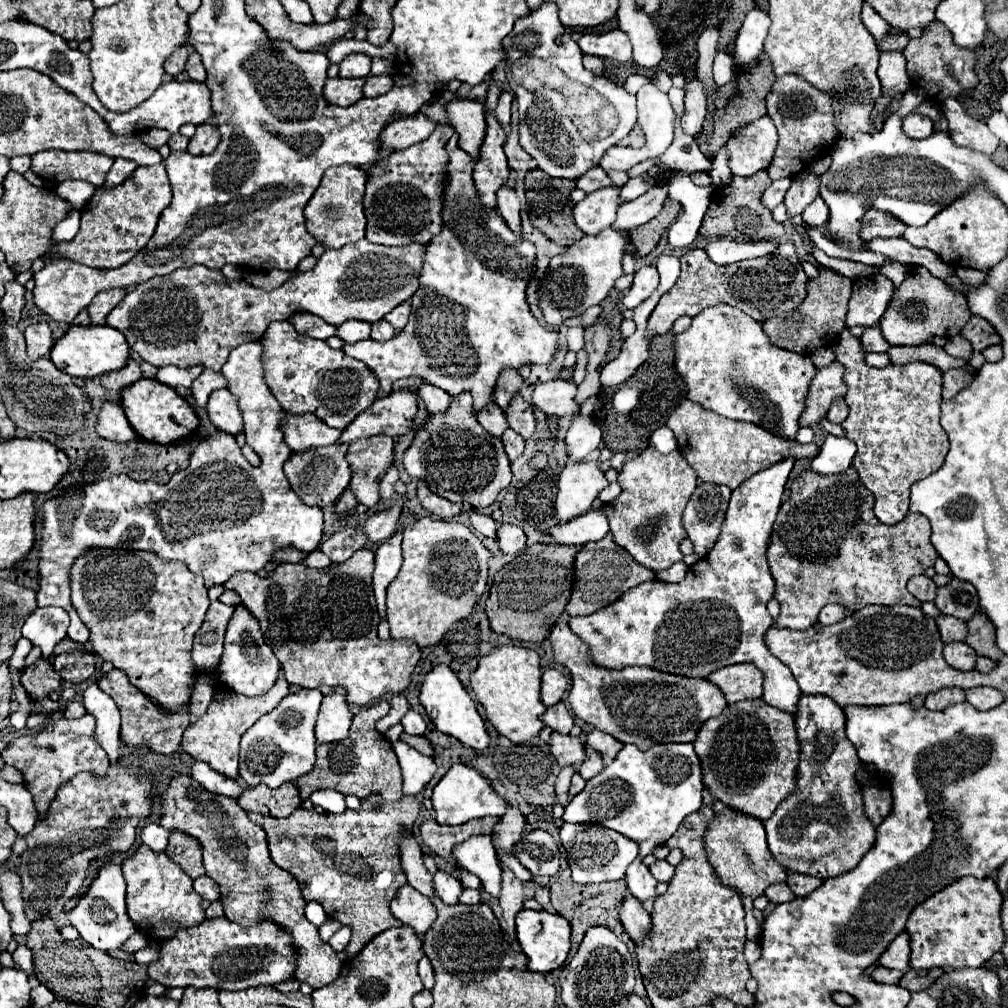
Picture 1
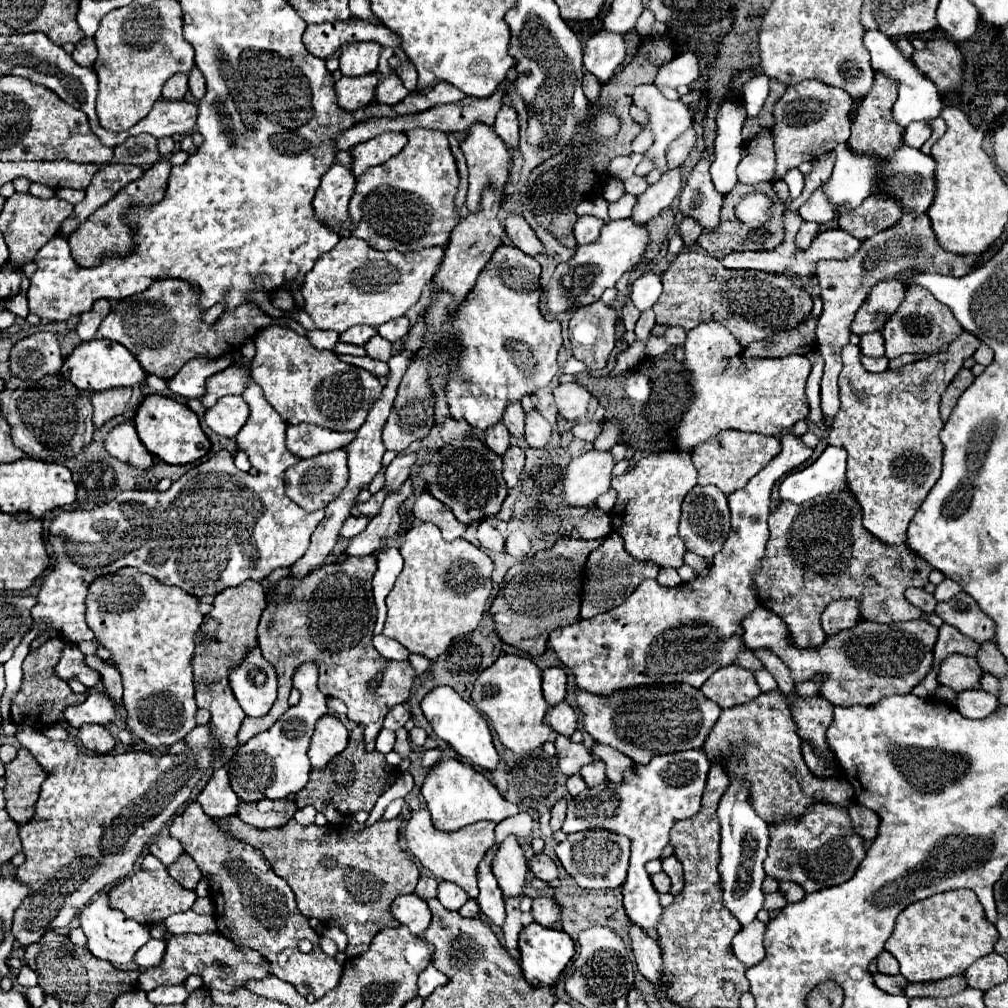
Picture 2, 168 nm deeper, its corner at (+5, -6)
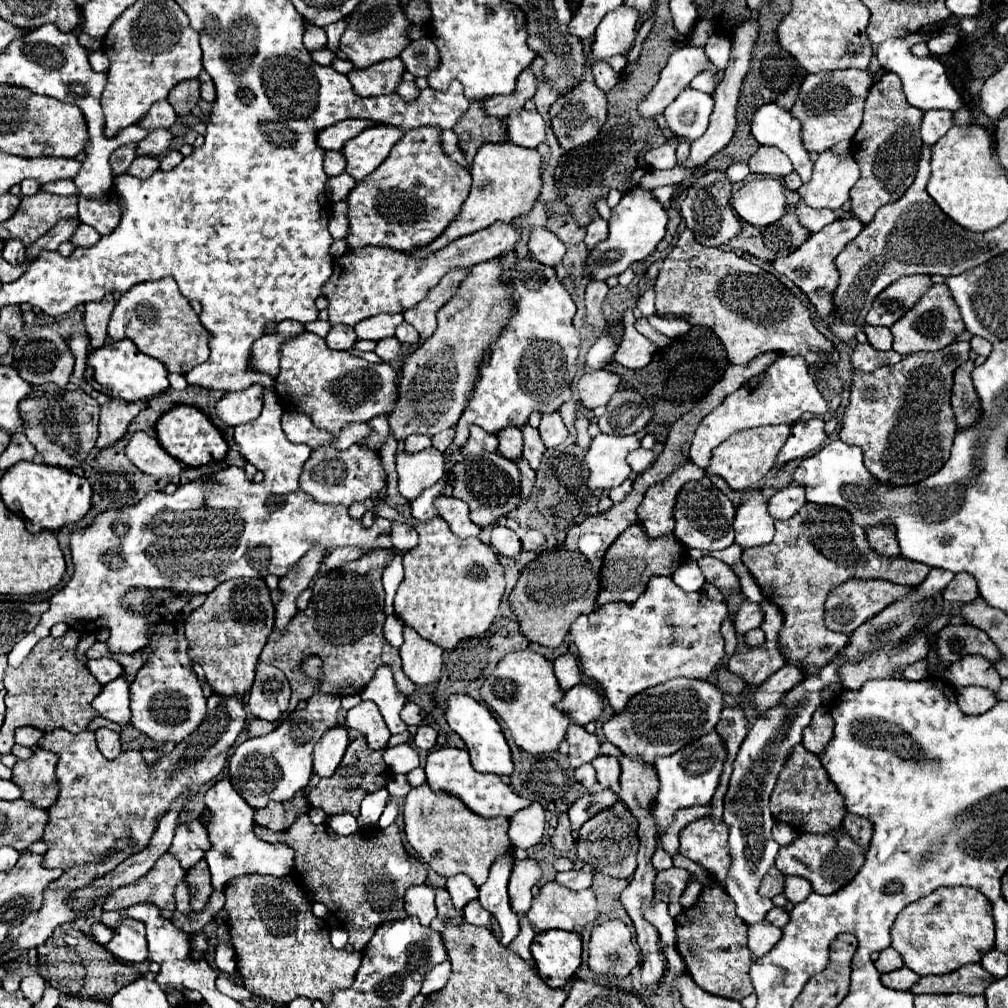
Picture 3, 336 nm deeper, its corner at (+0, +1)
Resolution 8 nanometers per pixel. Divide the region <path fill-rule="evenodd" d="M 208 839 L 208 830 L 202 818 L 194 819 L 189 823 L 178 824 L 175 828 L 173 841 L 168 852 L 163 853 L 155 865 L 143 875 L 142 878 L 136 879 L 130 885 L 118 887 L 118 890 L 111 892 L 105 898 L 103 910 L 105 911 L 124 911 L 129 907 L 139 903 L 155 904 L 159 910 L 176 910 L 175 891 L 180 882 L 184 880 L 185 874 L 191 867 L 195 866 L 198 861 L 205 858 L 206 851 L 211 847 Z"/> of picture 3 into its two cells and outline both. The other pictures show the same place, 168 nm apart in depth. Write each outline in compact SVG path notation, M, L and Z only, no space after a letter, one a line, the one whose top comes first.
M198 818L189 823L178 824L168 853L175 856L181 868L187 872L205 858L206 851L211 846L205 822Z
M163 853L155 865L130 885L118 887L105 898L103 910L124 911L139 903L155 904L159 910L176 910L175 891L186 871L175 856Z

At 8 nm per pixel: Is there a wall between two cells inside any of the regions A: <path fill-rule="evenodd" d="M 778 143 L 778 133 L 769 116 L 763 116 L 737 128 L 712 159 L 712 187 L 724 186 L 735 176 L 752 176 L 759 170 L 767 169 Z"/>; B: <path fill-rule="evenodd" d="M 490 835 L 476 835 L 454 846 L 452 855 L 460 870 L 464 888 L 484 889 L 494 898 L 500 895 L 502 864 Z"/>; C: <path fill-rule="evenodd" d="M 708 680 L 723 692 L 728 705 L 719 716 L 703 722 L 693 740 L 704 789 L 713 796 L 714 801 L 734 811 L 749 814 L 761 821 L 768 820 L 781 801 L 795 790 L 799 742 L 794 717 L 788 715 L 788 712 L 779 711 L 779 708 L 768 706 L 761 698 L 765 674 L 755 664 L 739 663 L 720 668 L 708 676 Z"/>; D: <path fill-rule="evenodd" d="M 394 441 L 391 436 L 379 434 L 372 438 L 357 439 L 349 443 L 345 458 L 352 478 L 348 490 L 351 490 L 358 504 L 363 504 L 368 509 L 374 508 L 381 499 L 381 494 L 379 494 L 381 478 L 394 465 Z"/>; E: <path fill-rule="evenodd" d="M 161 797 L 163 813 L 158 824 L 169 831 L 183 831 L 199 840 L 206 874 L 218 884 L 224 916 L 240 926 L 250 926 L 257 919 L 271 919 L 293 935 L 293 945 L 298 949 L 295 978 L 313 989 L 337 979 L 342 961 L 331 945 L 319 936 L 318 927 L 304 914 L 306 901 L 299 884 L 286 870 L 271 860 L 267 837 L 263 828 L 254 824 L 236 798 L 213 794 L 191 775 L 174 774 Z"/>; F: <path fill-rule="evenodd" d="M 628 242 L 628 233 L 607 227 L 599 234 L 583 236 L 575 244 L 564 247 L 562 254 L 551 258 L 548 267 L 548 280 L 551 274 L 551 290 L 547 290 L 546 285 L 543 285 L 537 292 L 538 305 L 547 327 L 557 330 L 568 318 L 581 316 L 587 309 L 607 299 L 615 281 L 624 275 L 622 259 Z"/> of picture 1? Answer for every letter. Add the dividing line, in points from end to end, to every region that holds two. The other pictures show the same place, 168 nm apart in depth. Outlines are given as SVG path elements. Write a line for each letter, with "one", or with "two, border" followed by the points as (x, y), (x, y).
A: two, border (725, 146), (727, 165), (733, 175)
B: two, border (459, 869), (465, 869), (473, 873), (480, 881), (482, 888)
C: two, border (760, 698), (742, 699), (728, 704)
D: one
E: one
F: one

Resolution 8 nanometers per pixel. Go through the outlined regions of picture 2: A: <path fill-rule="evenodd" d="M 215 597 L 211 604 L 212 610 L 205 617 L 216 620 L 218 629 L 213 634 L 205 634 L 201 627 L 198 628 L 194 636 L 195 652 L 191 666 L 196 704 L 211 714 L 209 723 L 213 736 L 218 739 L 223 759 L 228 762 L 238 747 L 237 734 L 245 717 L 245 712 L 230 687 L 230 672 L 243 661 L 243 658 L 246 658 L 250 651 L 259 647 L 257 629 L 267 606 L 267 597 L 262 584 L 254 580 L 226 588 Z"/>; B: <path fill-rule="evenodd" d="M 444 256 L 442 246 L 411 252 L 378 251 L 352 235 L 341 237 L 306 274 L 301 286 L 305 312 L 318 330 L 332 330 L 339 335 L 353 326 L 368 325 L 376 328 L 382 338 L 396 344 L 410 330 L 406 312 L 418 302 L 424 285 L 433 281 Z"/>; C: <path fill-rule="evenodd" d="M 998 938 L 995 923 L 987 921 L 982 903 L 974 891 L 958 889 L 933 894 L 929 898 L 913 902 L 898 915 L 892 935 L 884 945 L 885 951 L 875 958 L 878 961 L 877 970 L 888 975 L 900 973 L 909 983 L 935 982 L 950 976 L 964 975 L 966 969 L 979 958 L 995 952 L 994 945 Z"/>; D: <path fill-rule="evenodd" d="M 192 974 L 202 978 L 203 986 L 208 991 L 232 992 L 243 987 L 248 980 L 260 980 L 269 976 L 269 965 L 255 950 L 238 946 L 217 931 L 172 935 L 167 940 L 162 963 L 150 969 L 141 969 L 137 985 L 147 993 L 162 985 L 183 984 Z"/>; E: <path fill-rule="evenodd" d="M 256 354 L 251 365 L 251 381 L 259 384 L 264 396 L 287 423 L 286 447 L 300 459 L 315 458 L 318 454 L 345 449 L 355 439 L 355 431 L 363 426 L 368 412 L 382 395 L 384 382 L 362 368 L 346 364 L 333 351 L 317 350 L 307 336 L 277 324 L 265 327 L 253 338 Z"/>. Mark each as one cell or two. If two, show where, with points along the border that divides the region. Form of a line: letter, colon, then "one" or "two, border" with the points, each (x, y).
A: one
B: two, border (404, 315), (382, 323), (377, 329)
C: two, border (885, 951), (897, 961), (899, 972)
D: one
E: two, border (287, 425), (304, 422), (338, 431), (354, 431)

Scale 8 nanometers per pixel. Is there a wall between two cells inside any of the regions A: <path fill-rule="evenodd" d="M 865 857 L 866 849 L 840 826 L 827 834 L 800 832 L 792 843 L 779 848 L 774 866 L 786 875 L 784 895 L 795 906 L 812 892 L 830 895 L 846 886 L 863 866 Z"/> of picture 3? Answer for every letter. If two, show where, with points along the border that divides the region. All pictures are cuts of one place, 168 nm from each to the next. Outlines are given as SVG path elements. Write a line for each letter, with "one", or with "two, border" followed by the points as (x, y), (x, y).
A: two, border (786, 876), (802, 876), (810, 884), (812, 891)

